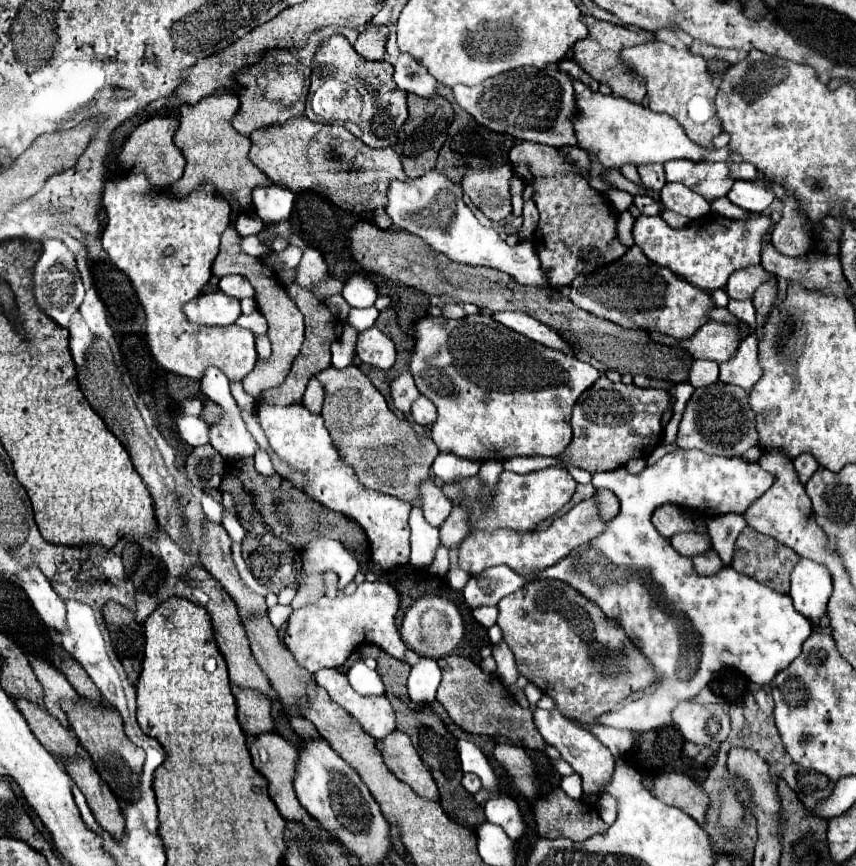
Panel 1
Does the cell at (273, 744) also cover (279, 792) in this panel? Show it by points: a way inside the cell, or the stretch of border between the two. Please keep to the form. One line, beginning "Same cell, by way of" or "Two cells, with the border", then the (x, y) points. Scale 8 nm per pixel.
Same cell, by way of (280, 768)

